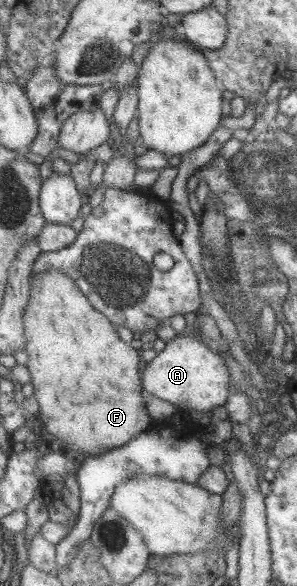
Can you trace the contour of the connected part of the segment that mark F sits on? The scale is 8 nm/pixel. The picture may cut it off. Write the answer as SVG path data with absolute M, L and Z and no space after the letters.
M54 269L36 275L23 319L29 355L26 366L31 373L35 397L40 403L41 426L45 428L48 439L51 436L57 439L55 448L79 459L99 456L143 433L149 426L150 417L141 398L140 352L119 339L115 327L91 305L70 276Z

